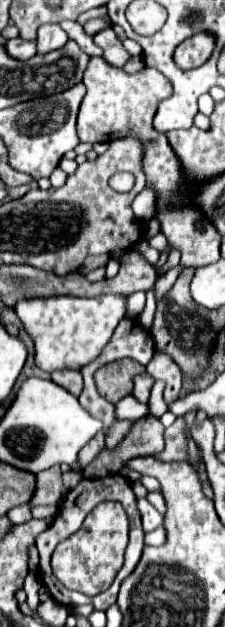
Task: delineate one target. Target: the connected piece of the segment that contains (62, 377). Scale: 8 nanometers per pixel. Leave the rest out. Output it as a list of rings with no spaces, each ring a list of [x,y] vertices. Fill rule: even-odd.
[[[60,369],[52,373],[52,381],[56,381],[60,387],[64,387],[66,391],[70,391],[72,395],[80,395],[82,389],[74,389],[74,373],[70,373],[68,369]]]

